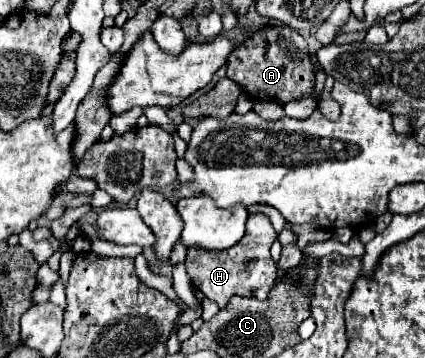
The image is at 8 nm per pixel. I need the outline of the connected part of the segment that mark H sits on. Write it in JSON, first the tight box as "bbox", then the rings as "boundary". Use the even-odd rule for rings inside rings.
{"bbox":[186,213,278,305],"boundary":[[[254,213],[248,219],[246,235],[230,249],[224,251],[200,251],[198,247],[188,247],[186,257],[186,269],[192,279],[192,283],[212,301],[220,305],[228,305],[232,295],[240,297],[256,297],[266,299],[270,289],[274,287],[274,281],[278,277],[276,263],[270,257],[270,247],[278,239],[278,233],[274,231],[270,219],[264,213]]]}

